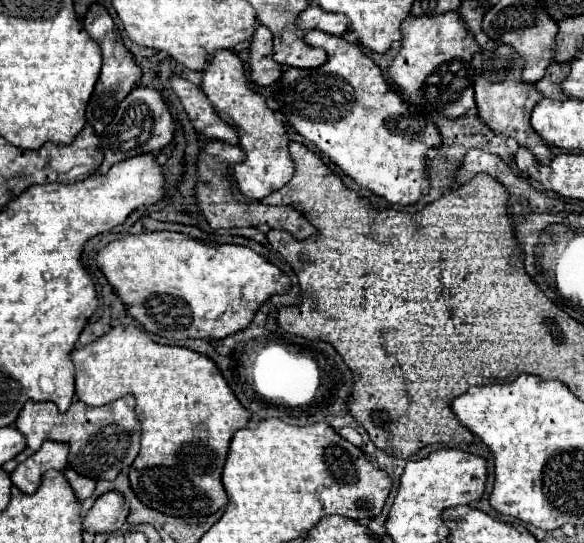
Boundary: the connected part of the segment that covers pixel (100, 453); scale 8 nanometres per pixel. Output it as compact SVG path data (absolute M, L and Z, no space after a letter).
M124 396L98 408L74 402L66 414L60 414L50 402L30 400L24 404L16 420L16 428L32 450L38 450L44 440L68 444L68 466L72 466L80 476L88 476L92 480L114 480L118 472L130 468L140 450L140 422L134 412L134 396Z

